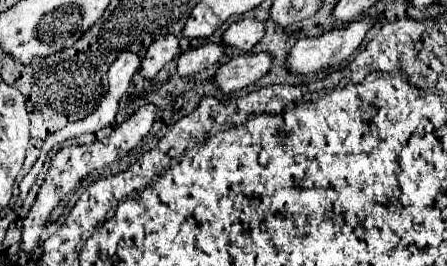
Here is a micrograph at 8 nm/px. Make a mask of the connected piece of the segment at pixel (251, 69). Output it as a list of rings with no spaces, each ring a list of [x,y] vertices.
[[[268,53],[238,55],[238,57],[230,59],[228,63],[220,65],[218,71],[214,73],[212,81],[224,95],[230,95],[242,87],[248,87],[262,75],[266,75],[268,67],[270,67]]]

